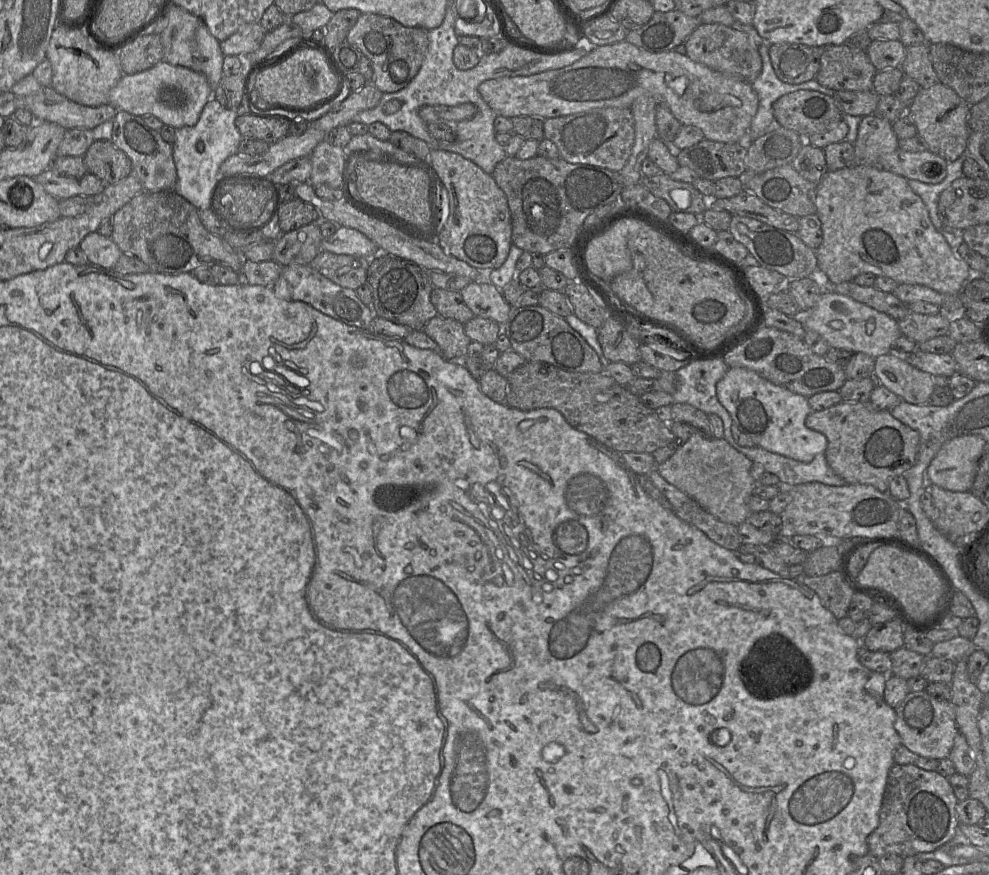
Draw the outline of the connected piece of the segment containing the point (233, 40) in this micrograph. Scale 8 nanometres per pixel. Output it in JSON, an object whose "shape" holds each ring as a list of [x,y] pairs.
{"shape":[[[259,23],[242,25],[234,34],[220,42],[224,56],[243,57],[256,51],[267,31]]]}

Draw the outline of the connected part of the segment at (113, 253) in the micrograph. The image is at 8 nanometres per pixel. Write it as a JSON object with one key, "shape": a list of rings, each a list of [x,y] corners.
{"shape":[[[97,232],[88,234],[79,247],[86,255],[89,264],[105,269],[113,269],[123,255],[110,237],[105,237]]]}

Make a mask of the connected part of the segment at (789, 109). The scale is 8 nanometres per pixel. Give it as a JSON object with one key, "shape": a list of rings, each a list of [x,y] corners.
{"shape":[[[806,90],[780,97],[772,110],[777,125],[802,138],[827,131],[843,118],[835,99]]]}

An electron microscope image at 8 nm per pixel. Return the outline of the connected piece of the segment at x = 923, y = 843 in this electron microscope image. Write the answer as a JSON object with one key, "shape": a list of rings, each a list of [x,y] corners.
{"shape":[[[895,764],[888,774],[879,825],[867,837],[869,853],[876,858],[886,854],[907,857],[932,852],[948,844],[960,825],[957,803],[949,780],[937,771],[926,771],[915,764]]]}

